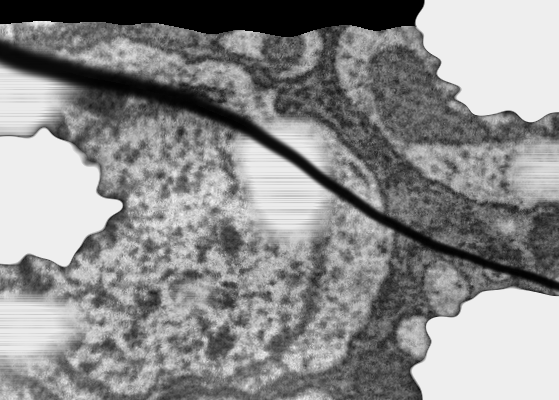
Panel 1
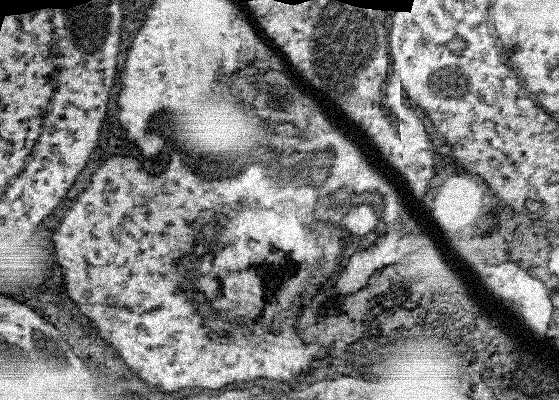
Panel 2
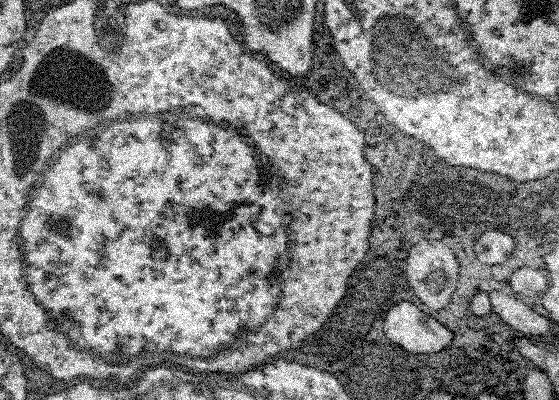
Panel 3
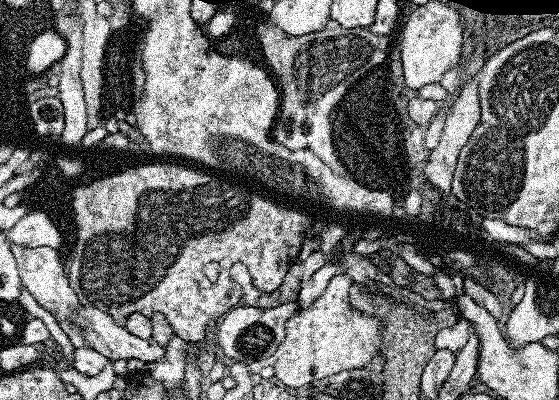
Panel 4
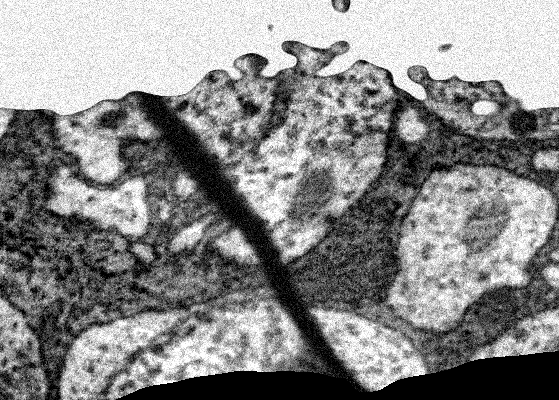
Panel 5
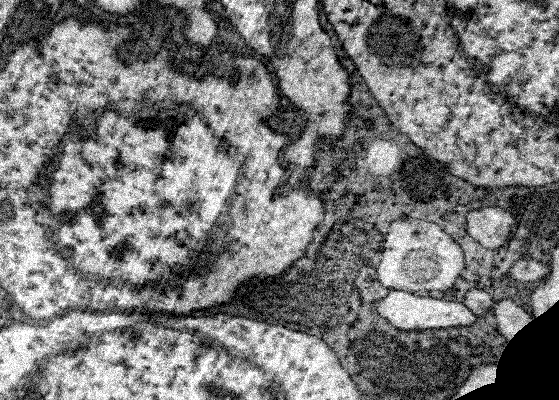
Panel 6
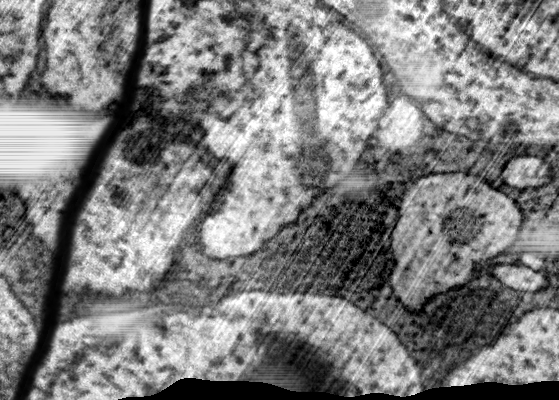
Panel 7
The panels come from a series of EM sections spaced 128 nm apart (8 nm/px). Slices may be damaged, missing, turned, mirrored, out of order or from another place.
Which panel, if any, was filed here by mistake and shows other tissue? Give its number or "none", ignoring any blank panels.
4

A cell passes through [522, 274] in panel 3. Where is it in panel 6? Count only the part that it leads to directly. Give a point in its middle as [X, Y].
[524, 271]

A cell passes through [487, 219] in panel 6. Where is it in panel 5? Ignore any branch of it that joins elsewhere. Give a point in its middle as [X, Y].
[549, 161]

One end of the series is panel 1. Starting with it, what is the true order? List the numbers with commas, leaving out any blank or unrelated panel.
1, 3, 6, 2, 7, 5

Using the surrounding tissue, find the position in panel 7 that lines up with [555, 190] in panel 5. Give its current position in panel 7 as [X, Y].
[538, 197]

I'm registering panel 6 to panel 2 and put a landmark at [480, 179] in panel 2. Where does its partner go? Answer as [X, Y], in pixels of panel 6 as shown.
[404, 137]

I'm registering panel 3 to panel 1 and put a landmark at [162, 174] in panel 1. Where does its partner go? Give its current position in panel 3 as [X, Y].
[144, 160]

